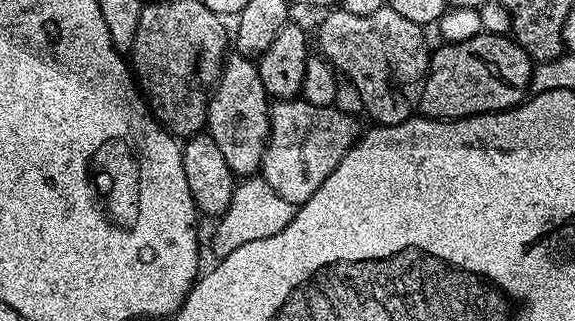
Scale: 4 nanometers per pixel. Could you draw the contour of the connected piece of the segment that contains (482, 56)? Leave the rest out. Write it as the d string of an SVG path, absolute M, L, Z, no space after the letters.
M481 32L470 40L444 42L431 51L428 59L428 74L420 90L418 110L423 117L451 120L469 118L475 114L497 114L499 110L511 110L529 97L532 85L532 57L522 49L515 37L504 34Z

